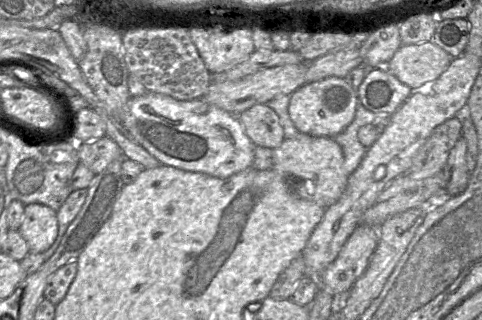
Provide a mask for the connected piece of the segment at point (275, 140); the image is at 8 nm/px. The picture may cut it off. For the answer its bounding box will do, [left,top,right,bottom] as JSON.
[238,104,284,149]

